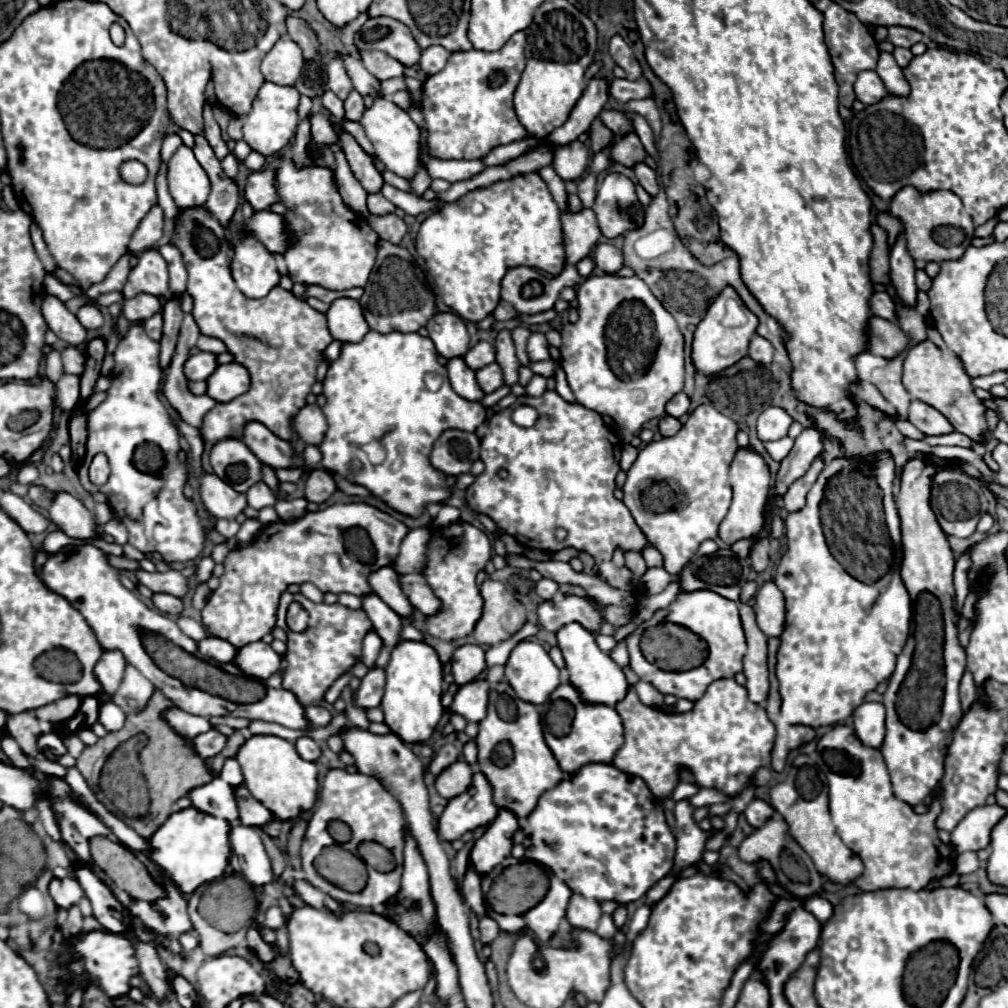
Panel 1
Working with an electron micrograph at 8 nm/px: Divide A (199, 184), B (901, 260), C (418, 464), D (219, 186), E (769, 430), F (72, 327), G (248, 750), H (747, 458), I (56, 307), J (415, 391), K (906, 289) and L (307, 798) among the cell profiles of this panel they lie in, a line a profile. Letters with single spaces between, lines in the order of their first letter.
A
B K
C J
D
E
F I
G L
H

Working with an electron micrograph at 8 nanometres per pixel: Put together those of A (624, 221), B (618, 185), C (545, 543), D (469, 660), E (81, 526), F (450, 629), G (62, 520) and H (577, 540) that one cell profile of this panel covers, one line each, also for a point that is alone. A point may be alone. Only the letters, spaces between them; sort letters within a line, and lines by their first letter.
A B
C H
D
E G
F

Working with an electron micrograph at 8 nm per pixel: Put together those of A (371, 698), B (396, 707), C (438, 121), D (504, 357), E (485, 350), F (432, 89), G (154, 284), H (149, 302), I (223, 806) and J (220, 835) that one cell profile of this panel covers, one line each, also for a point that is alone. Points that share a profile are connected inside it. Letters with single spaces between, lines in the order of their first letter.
A
B
C F
D
E
G
H
I
J

